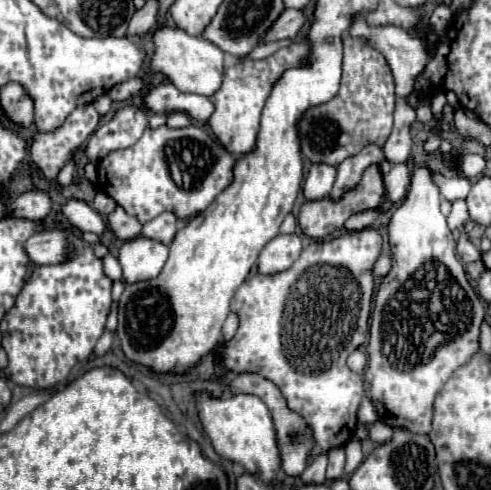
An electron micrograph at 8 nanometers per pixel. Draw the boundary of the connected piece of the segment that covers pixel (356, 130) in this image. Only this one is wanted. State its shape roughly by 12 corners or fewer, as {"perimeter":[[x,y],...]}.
{"perimeter":[[345,35],[339,93],[299,123],[301,153],[339,165],[393,127],[385,57]]}

